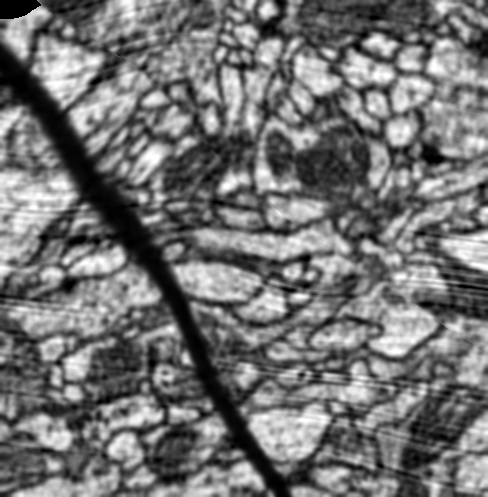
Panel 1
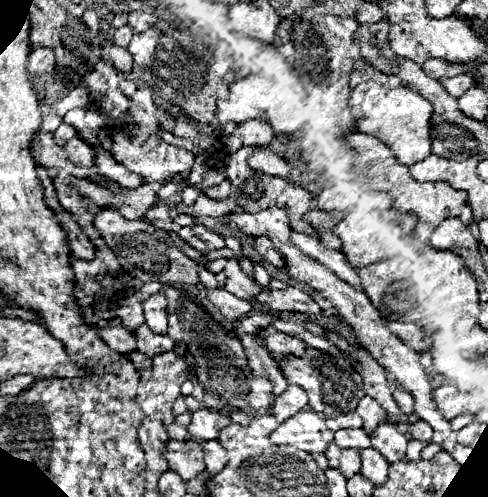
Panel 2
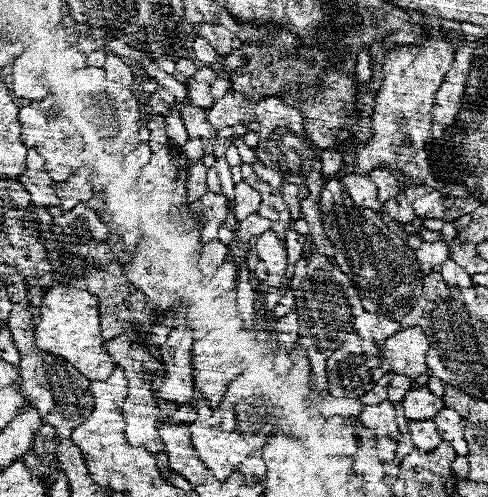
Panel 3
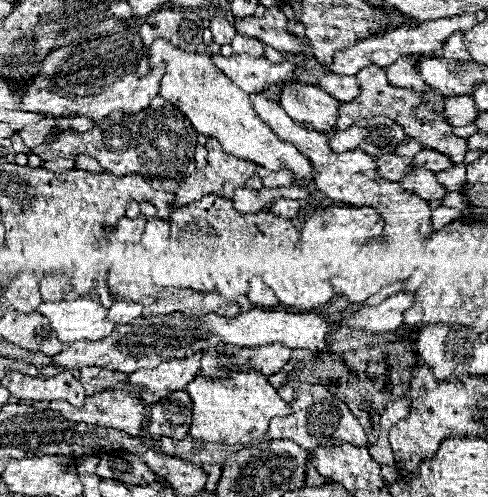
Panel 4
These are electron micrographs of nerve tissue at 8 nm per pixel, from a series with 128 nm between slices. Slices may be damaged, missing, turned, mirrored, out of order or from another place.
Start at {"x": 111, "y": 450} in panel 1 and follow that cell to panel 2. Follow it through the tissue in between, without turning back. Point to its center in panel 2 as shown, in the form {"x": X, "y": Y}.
{"x": 257, "y": 18}

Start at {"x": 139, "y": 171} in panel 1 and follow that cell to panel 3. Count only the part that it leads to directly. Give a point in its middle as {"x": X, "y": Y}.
{"x": 361, "y": 188}

